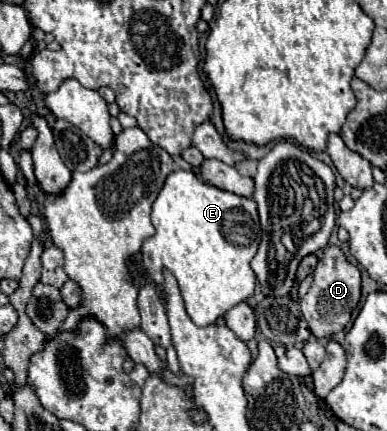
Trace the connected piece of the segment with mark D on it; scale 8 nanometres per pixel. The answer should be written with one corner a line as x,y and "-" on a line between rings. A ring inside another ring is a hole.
329,245
313,271
313,283
307,295
299,303
311,333
317,339
329,339
335,333
343,331
345,325
351,321
351,313
355,311
359,297
361,297
361,271
347,261
347,257
337,245

